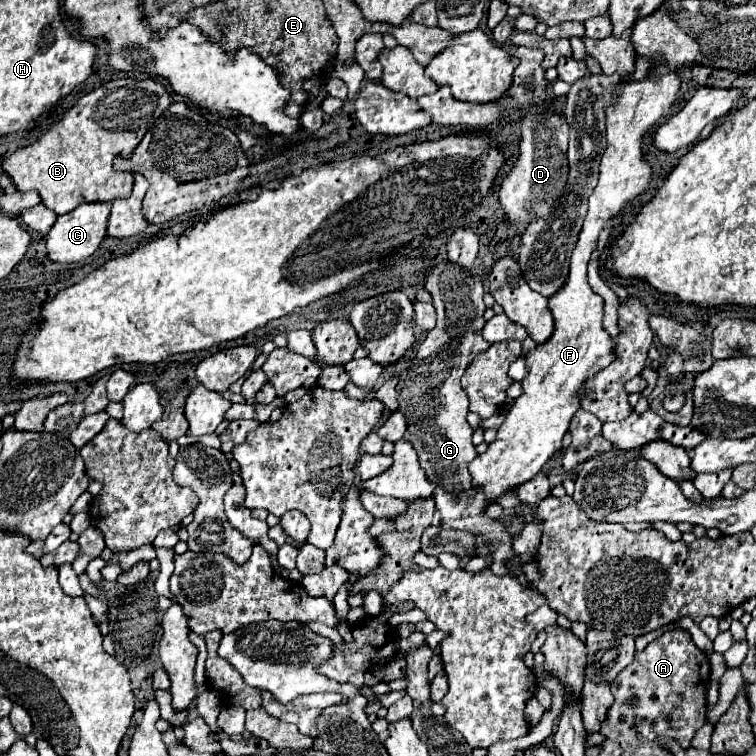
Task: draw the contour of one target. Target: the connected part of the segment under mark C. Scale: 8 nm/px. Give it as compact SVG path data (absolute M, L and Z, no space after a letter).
M83 203L69 215L59 215L55 227L47 235L49 259L61 263L77 263L93 255L107 233L107 219L109 219L109 203Z

